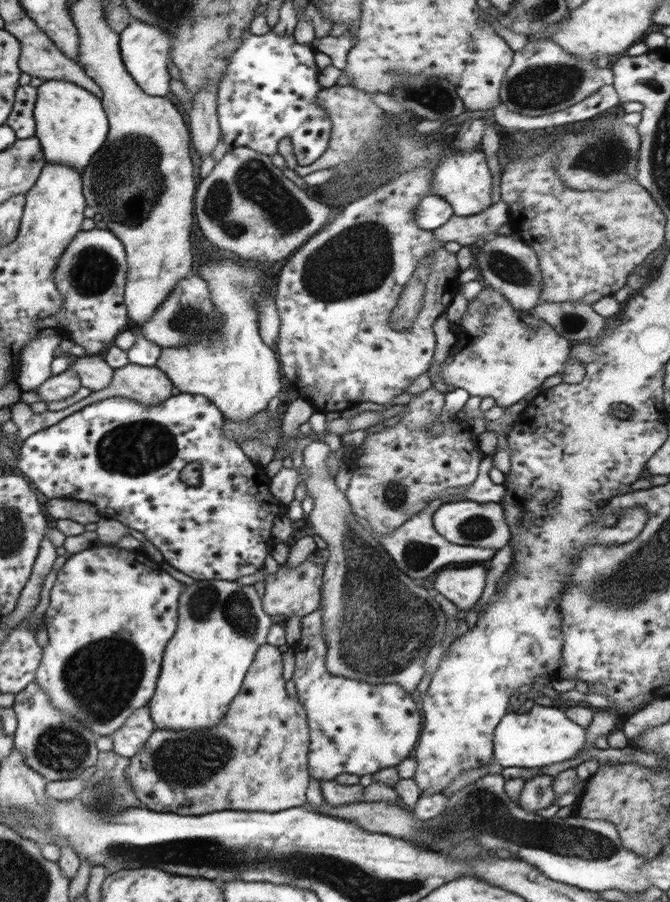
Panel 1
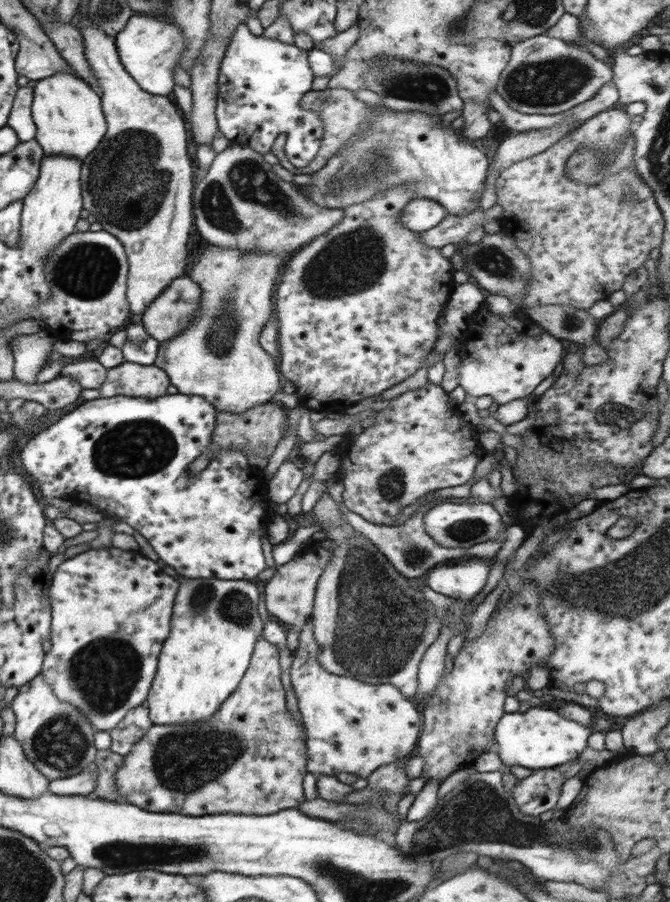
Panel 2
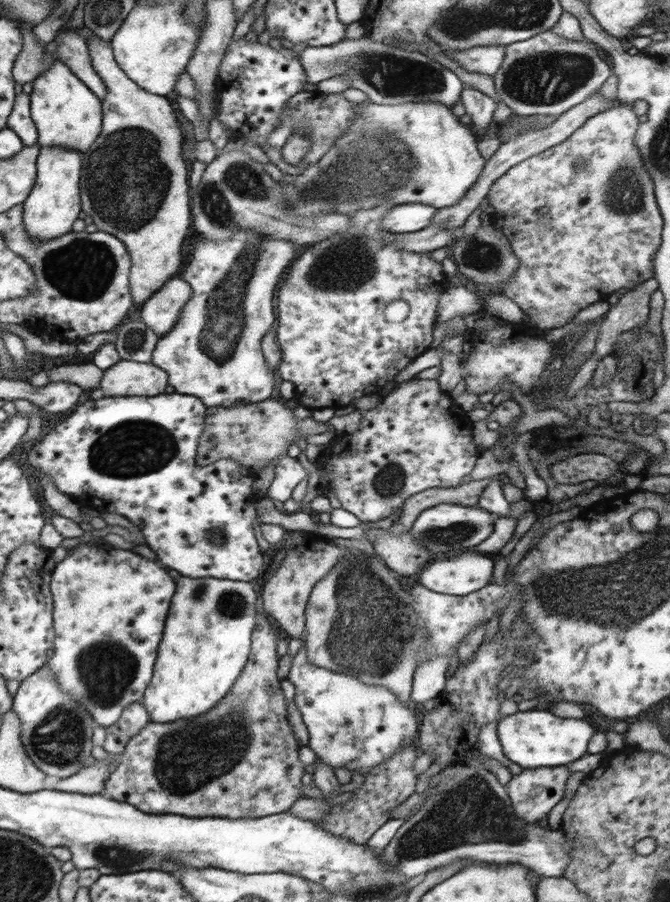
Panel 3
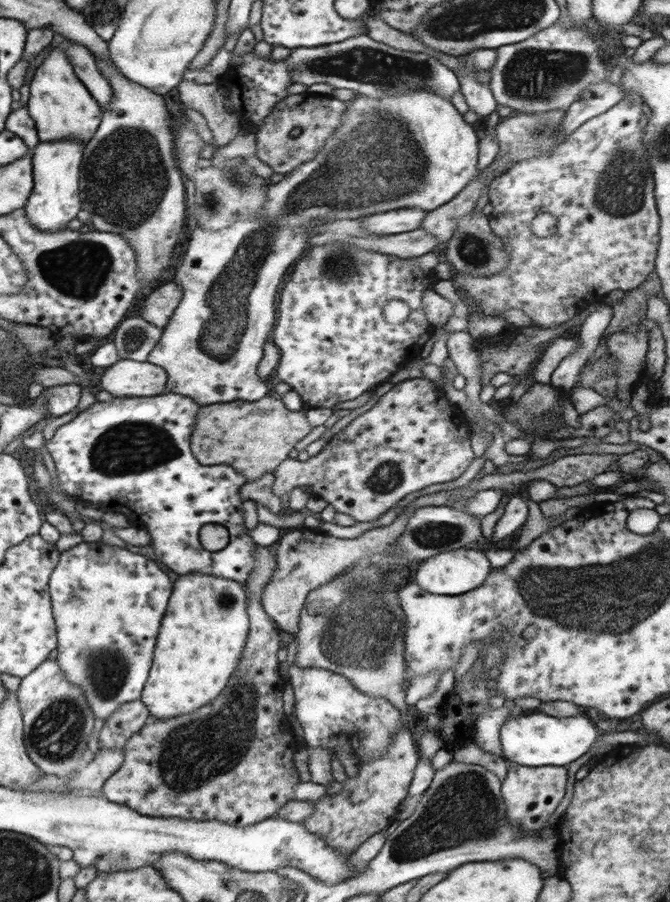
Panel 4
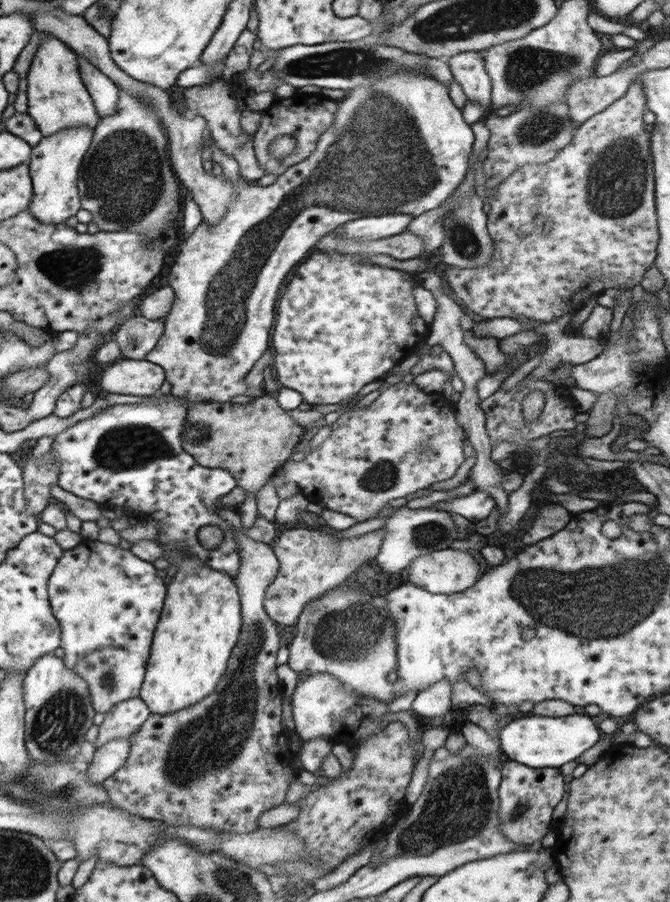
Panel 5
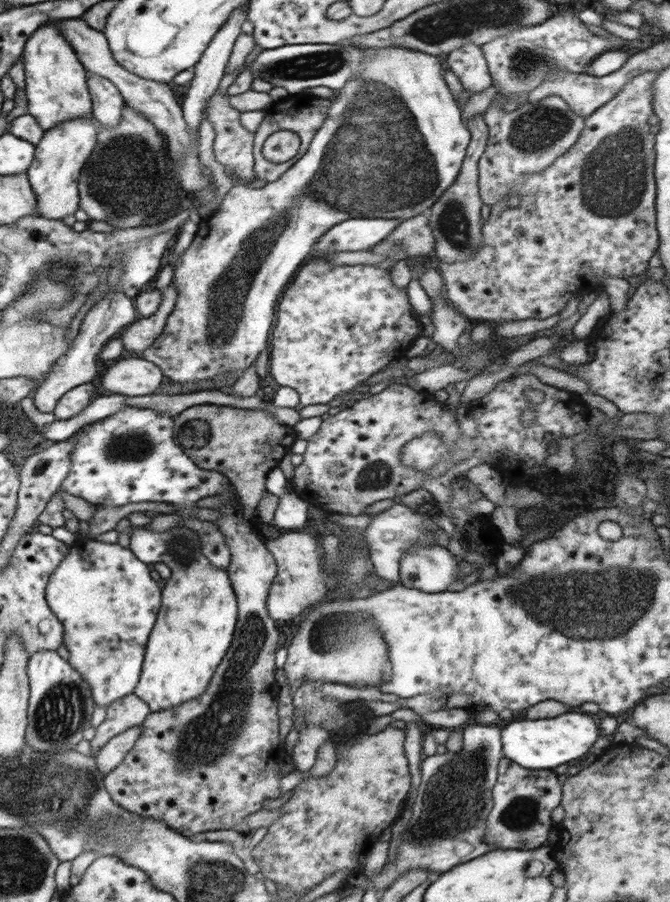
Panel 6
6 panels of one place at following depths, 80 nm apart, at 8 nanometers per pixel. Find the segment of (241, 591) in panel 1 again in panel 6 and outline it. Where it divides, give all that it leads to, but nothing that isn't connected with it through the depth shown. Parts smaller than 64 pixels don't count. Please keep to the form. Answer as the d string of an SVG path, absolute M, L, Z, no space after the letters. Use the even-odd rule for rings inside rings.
M131 524L126 531L130 534L129 549L136 558L150 566L164 562L172 572L172 576L162 582L162 608L148 638L139 681L133 692L148 704L151 713L170 710L198 698L208 688L216 668L232 646L238 622L237 597L227 571L209 562L201 551L200 538L189 528L172 527L158 532Z

